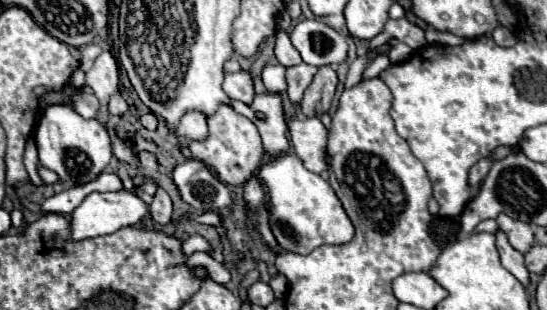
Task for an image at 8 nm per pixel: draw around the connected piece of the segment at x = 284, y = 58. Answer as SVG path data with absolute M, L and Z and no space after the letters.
M279 30L279 32L277 32L275 56L277 56L279 64L283 64L283 66L287 66L287 68L289 68L289 66L297 66L297 64L303 62L301 56L299 56L299 52L295 52L295 48L293 48L293 44L291 44L291 40L289 40L289 34L287 34L285 30Z

